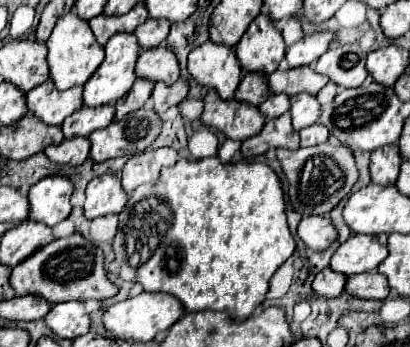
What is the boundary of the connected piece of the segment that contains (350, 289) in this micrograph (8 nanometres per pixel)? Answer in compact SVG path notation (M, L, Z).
M370 271L370 273L348 277L344 291L350 293L352 297L360 297L360 299L386 299L390 289L388 289L386 277Z

